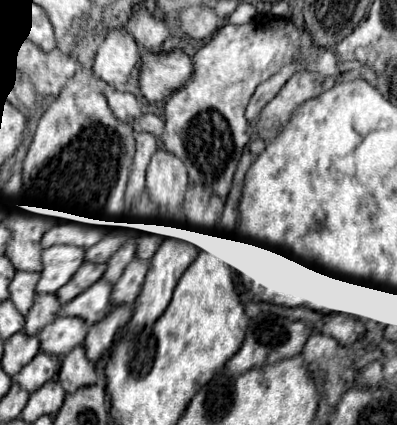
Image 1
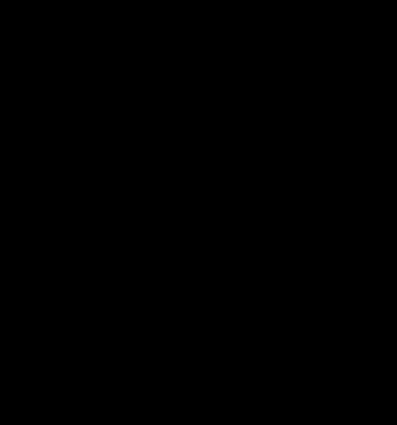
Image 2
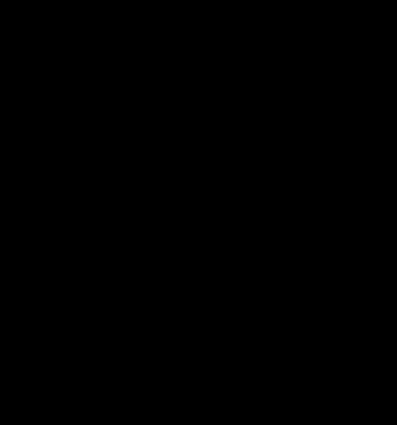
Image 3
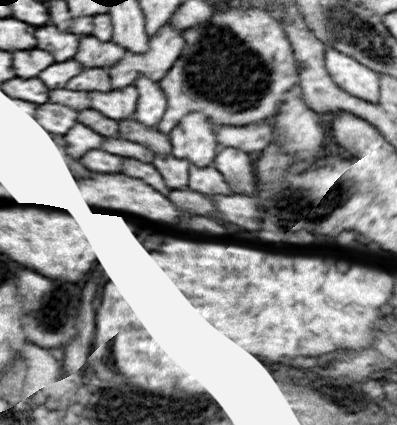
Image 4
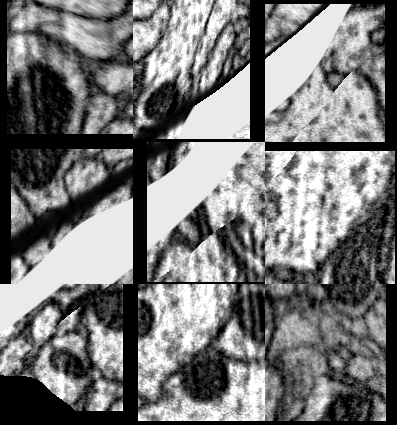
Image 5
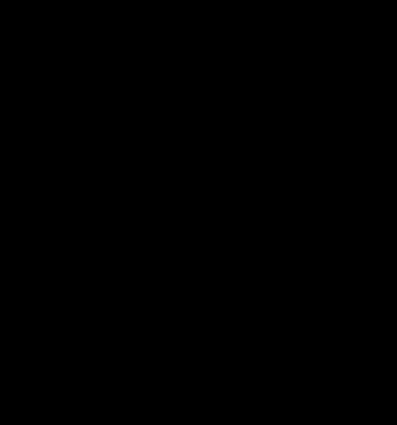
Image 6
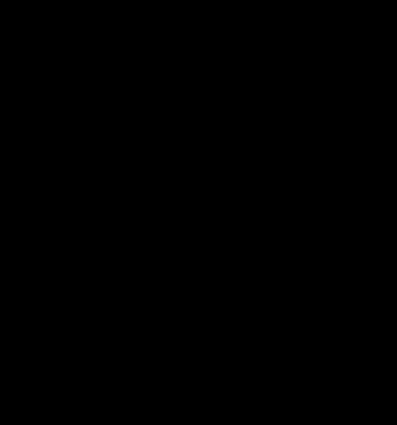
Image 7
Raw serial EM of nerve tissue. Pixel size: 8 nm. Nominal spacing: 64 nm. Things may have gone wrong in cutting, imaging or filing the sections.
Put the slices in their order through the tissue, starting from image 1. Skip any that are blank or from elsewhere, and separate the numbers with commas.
1, 4, 5

